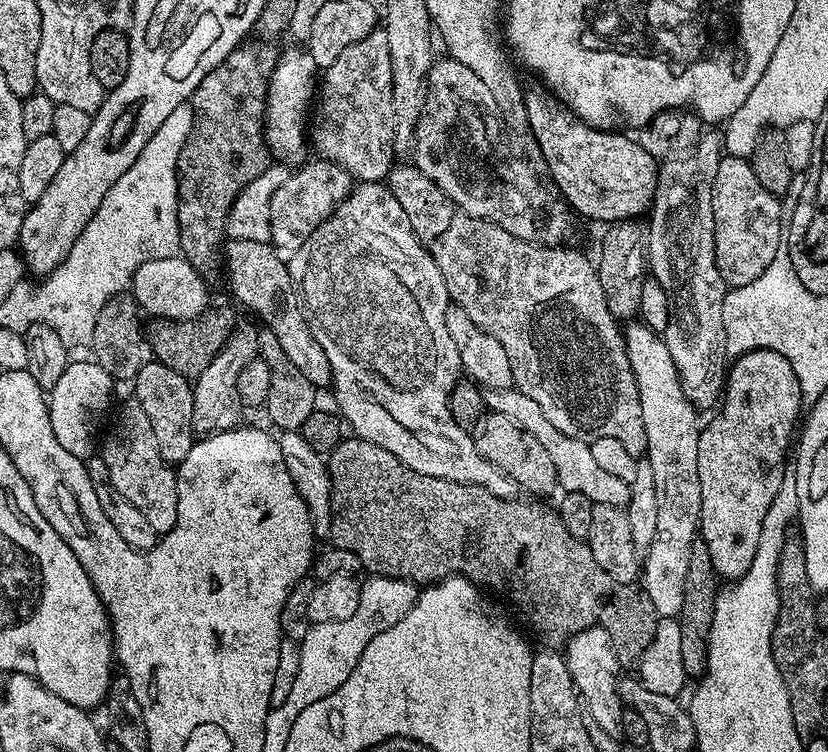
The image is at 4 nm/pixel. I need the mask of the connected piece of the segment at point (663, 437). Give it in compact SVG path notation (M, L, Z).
M639 322L629 323L623 334L630 370L634 370L636 385L640 387L648 439L646 458L654 470L654 487L658 489L658 530L654 530L654 542L642 560L642 587L650 602L654 602L657 617L676 618L682 610L690 550L698 539L700 526L702 490L698 486L698 438L701 425L696 424L698 409L682 394L678 370L674 358L670 358L670 350L666 350L663 335Z

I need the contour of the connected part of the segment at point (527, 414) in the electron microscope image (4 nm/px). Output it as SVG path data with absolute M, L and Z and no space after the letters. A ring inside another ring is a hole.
M490 388L483 393L484 402L488 412L506 414L510 422L514 422L522 430L526 430L542 446L546 446L546 454L550 454L550 459L554 462L556 471L556 483L564 492L577 492L586 494L593 504L618 504L627 506L630 502L630 484L622 482L622 478L617 478L614 474L609 474L607 470L602 470L598 462L594 462L591 443L570 438L562 434L562 430L557 430L552 423L546 422L546 414L542 414L542 406L534 402L526 394L522 394L519 388Z

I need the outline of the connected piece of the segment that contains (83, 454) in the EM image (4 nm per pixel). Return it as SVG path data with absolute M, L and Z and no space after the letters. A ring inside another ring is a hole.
M88 360L69 361L61 378L58 378L48 394L48 413L55 438L70 454L83 460L93 455L95 444L97 447L100 428L116 387L116 382L108 371L95 360Z

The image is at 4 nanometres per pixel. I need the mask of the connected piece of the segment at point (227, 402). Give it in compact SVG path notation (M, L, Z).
M244 324L233 327L230 338L220 347L220 353L202 370L202 374L194 377L192 393L194 394L194 414L192 415L192 430L196 434L215 434L229 432L241 423L242 413L238 398L238 374L246 370L246 362L257 359L258 328L257 325Z

